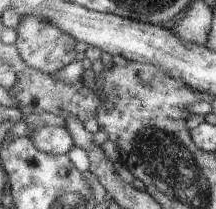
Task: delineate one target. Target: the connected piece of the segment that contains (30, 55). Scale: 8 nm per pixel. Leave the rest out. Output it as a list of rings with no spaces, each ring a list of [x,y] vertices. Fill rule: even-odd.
[[[23,16],[16,32],[17,51],[27,67],[51,74],[75,61],[74,38],[41,18]]]

